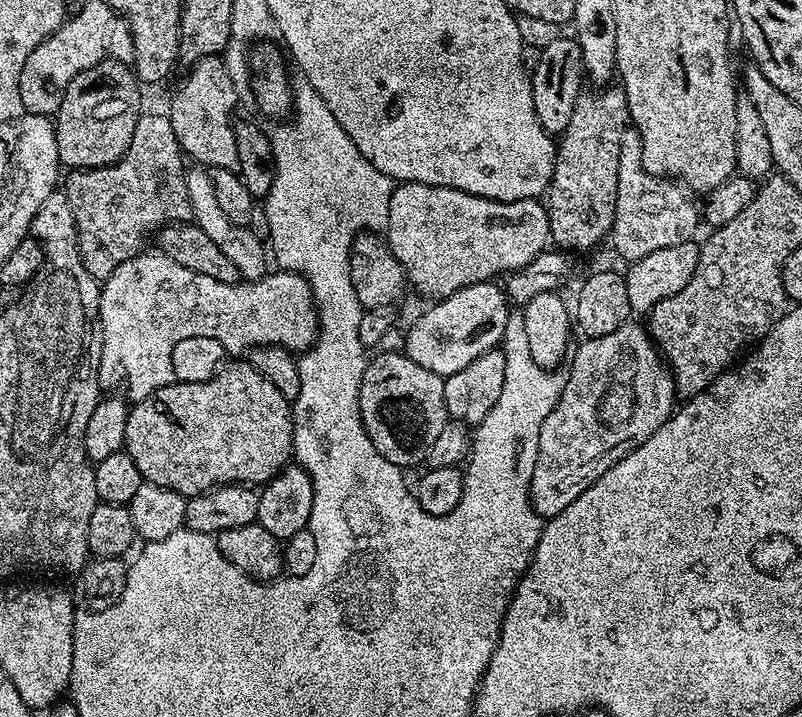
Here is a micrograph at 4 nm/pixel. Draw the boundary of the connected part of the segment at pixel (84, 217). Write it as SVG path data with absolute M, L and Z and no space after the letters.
M141 115L134 138L123 160L105 168L82 168L67 173L62 191L74 210L80 257L97 282L103 282L130 258L145 251L144 239L153 231L192 220L190 194L186 190L184 151L167 115Z

